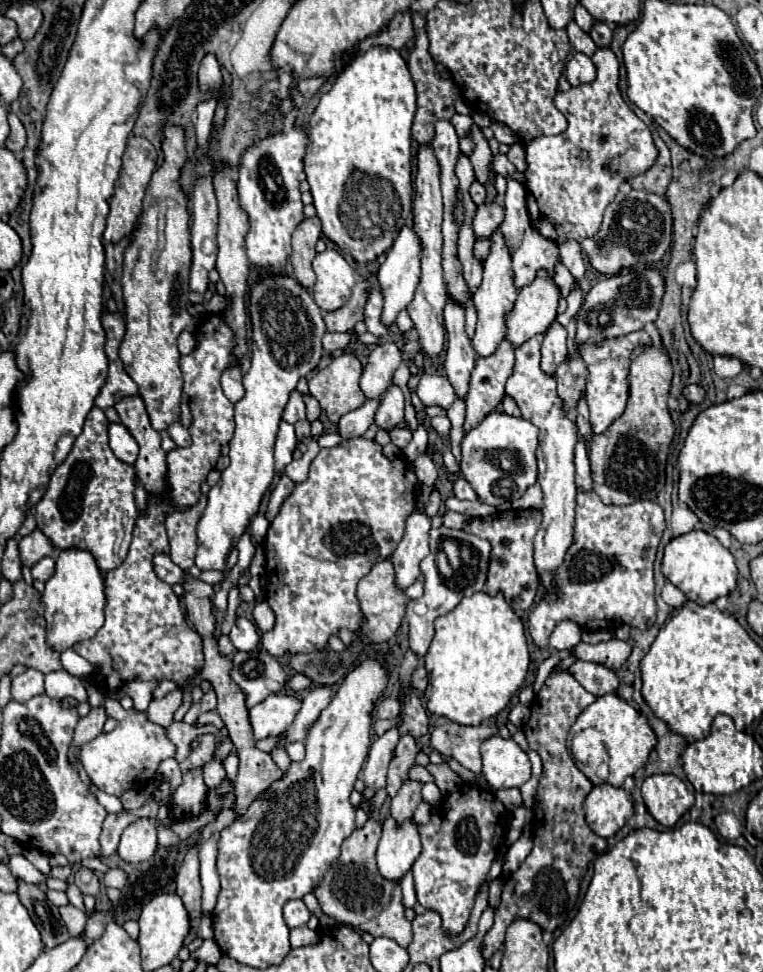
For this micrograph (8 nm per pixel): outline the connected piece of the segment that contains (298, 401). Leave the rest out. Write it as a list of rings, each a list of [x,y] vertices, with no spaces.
[[[295,390],[285,406],[285,412],[283,412],[283,420],[289,422],[289,424],[295,424],[299,420],[305,420],[305,402],[303,402],[303,396]]]

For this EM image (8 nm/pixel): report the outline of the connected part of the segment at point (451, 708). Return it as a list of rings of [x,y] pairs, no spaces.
[[[475,592],[473,596],[463,598],[449,614],[435,620],[435,636],[425,656],[425,668],[429,672],[429,688],[425,690],[427,710],[451,718],[463,726],[477,726],[501,712],[525,682],[529,668],[525,626],[513,608],[505,602],[501,592],[495,596],[487,592]]]

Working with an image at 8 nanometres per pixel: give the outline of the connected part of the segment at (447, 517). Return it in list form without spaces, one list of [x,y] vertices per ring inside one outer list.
[[[447,511],[443,516],[443,524],[451,529],[465,528],[471,518],[464,514]]]

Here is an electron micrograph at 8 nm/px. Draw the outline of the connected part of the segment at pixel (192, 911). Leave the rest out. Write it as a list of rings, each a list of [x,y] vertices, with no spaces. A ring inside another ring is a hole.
[[[195,844],[195,848],[191,848],[185,858],[183,864],[177,872],[177,894],[181,896],[189,916],[191,916],[191,932],[189,936],[183,940],[183,946],[189,946],[191,940],[197,936],[197,928],[201,922],[201,880],[199,880],[199,844]]]

